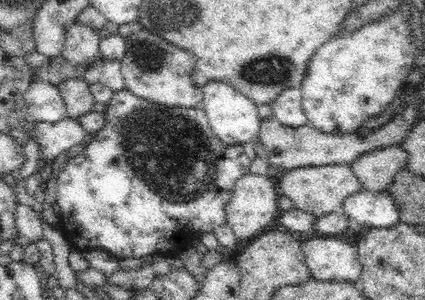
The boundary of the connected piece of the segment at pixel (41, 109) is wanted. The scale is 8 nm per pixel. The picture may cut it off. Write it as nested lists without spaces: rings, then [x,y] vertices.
[[[34,75],[24,92],[24,101],[28,105],[25,118],[30,122],[58,123],[68,117],[58,85],[38,80]]]

